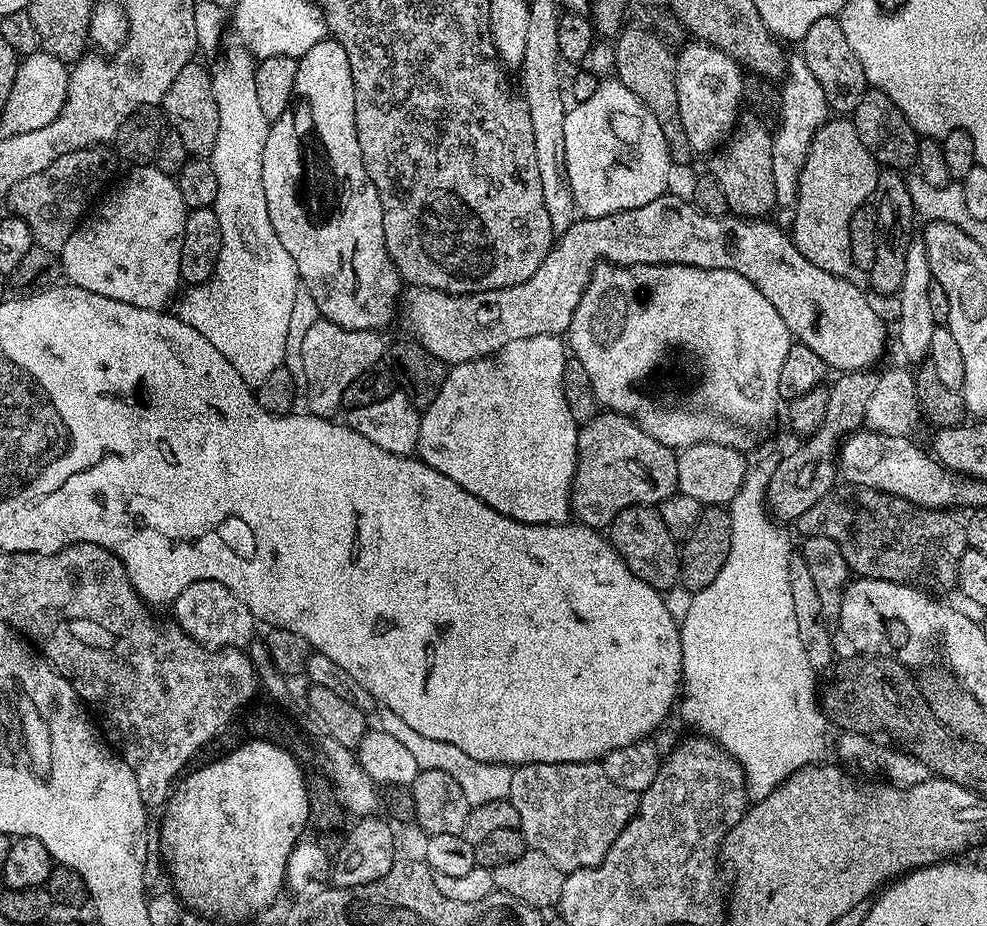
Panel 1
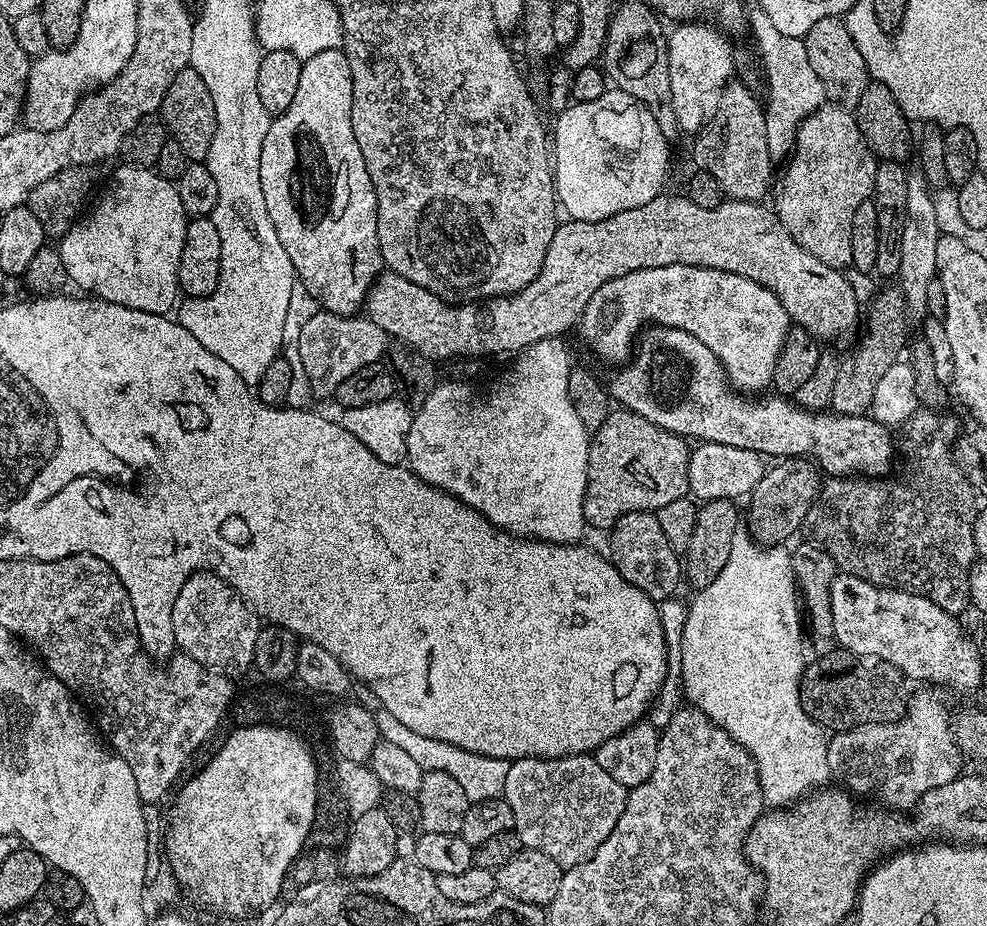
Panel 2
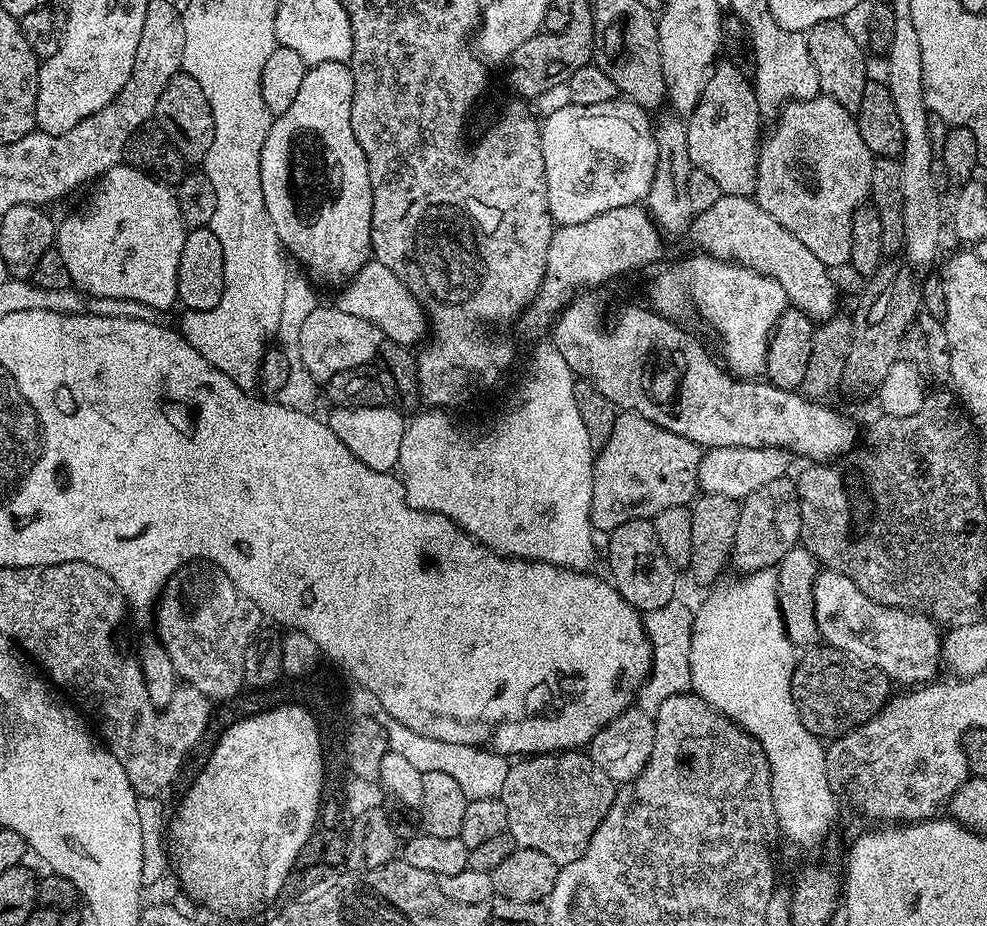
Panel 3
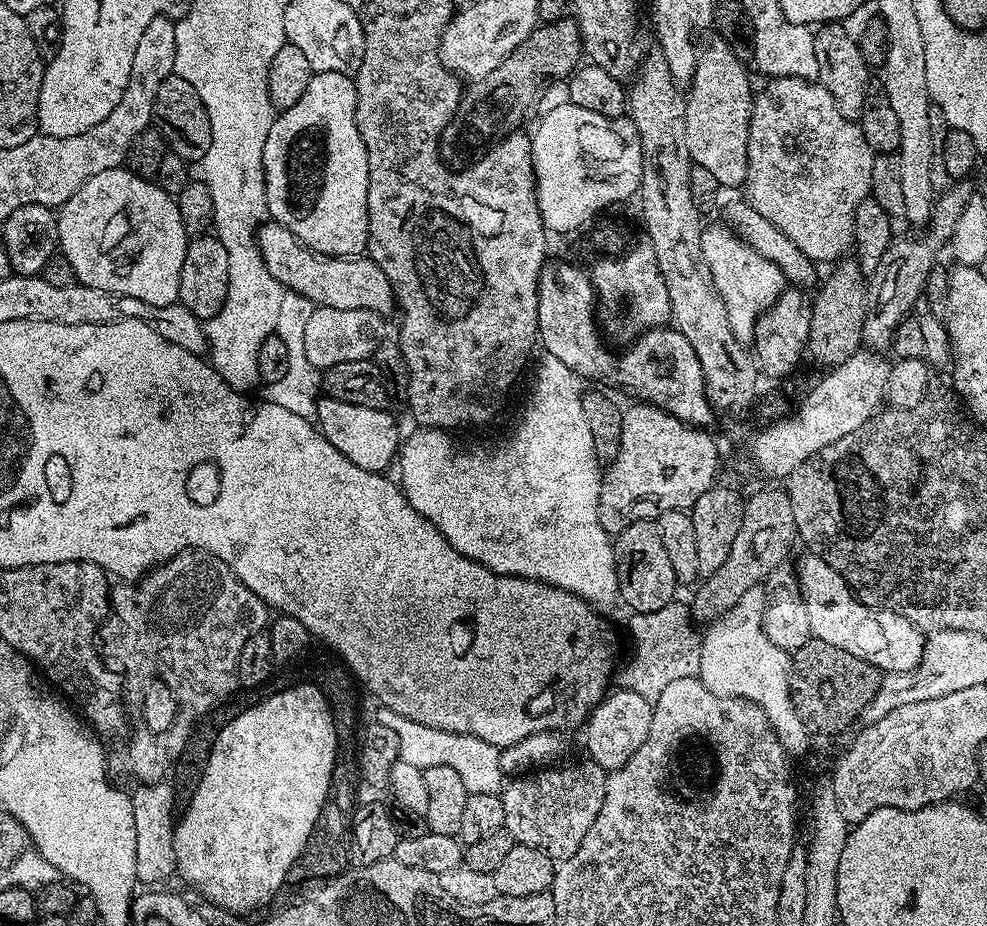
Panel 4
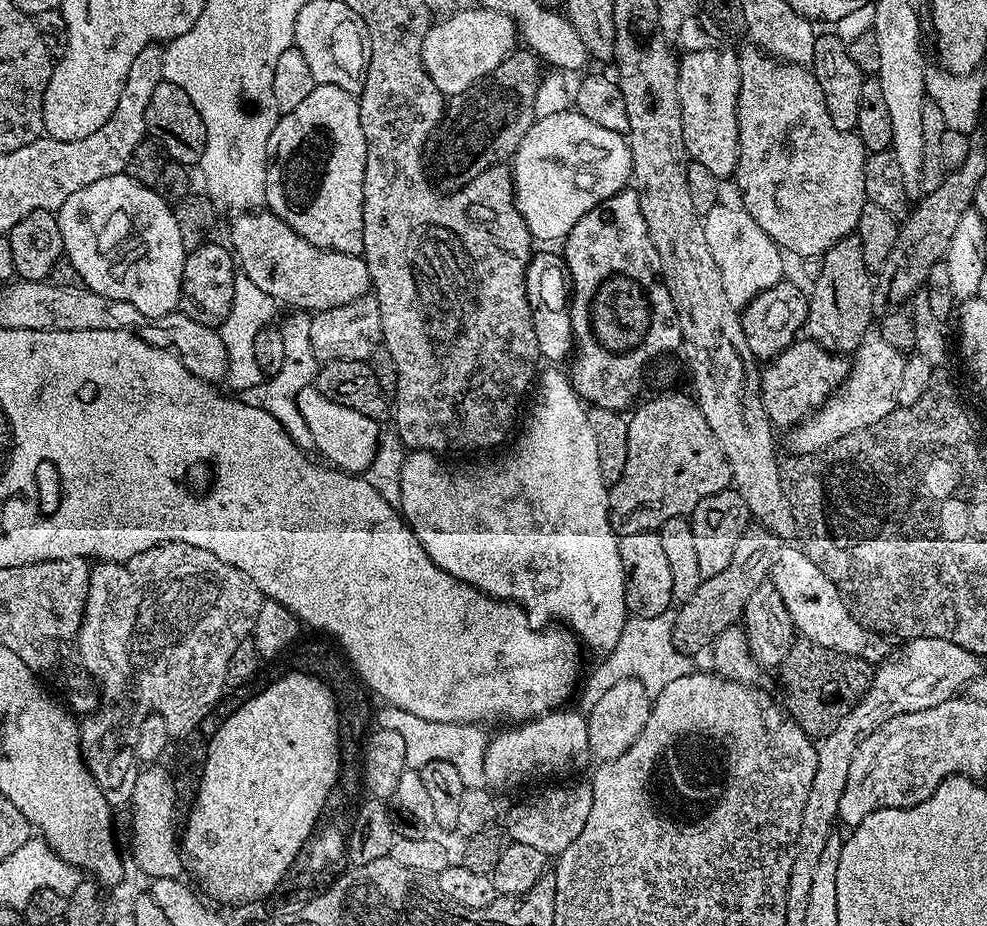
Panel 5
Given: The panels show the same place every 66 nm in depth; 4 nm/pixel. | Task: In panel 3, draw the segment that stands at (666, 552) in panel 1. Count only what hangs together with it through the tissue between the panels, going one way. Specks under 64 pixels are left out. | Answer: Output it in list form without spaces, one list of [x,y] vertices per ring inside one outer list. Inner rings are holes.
[[[651,519],[622,522],[622,526],[615,528],[607,540],[608,568],[613,576],[611,579],[616,589],[627,600],[632,601],[641,613],[657,610],[677,595],[677,569],[673,568],[672,563],[666,558],[662,550],[662,542],[658,542],[658,534],[654,530]]]

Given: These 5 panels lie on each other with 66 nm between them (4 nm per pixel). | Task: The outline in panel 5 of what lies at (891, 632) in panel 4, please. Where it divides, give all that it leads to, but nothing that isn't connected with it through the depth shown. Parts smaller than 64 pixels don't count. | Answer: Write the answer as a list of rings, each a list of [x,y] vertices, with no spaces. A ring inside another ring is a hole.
[[[796,546],[795,548],[785,547],[772,567],[771,575],[774,577],[778,594],[782,594],[782,602],[790,614],[792,624],[803,639],[812,640],[818,646],[826,646],[830,650],[838,650],[856,656],[860,660],[883,662],[889,659],[888,644],[880,637],[881,633],[857,620],[855,612],[852,611],[848,601],[838,590],[838,586],[834,586],[832,579],[811,560],[805,551]]]

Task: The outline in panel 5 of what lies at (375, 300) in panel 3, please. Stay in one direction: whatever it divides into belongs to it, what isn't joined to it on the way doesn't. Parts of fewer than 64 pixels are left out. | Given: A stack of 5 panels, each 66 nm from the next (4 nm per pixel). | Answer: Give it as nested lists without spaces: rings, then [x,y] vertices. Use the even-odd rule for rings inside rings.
[[[267,210],[240,212],[237,217],[232,224],[230,248],[239,271],[281,305],[289,304],[289,309],[315,314],[369,295],[368,267],[363,255],[314,246]]]

